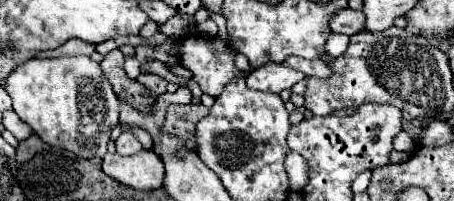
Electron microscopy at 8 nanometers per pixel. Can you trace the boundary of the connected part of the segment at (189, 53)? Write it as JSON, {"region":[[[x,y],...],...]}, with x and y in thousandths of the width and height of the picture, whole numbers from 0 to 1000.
{"region":[[[414,179],[401,219],[401,328],[427,368],[449,468],[480,488],[493,428],[533,358],[515,328],[515,249],[498,239],[485,269],[467,269],[458,199],[445,179]]]}

